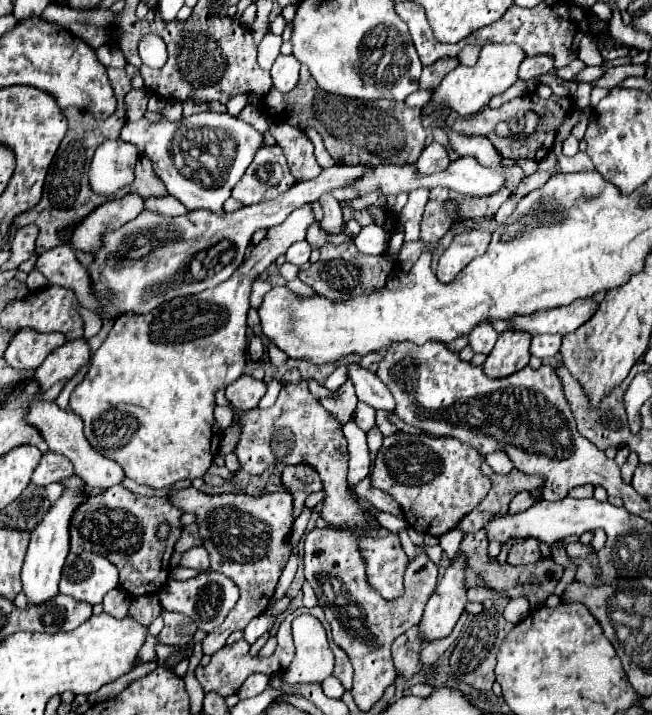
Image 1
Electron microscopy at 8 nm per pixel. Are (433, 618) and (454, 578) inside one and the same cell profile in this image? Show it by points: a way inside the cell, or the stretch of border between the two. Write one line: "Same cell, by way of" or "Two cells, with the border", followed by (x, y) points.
Same cell, by way of (437, 618)

